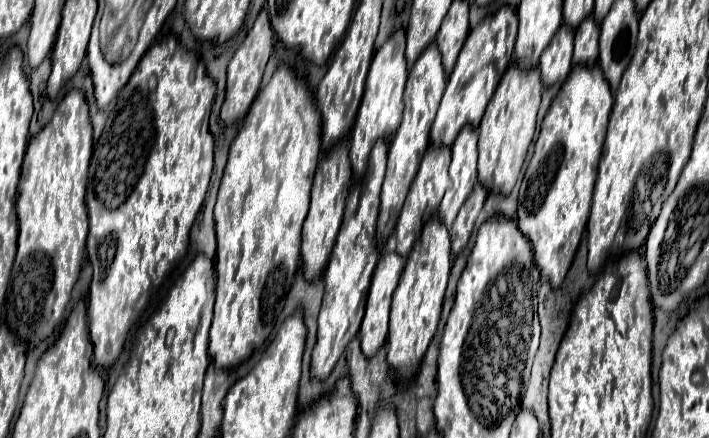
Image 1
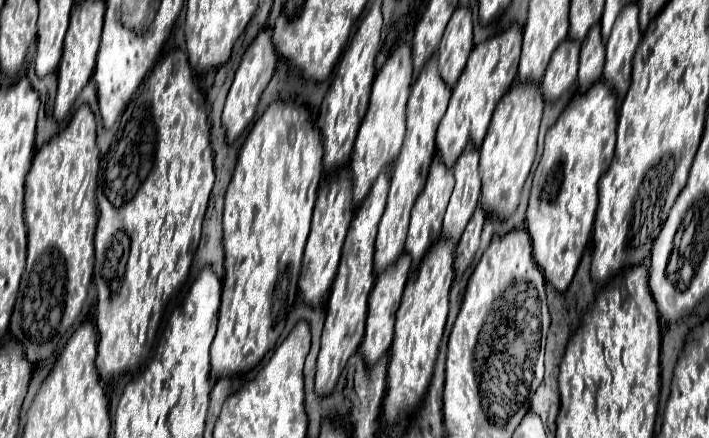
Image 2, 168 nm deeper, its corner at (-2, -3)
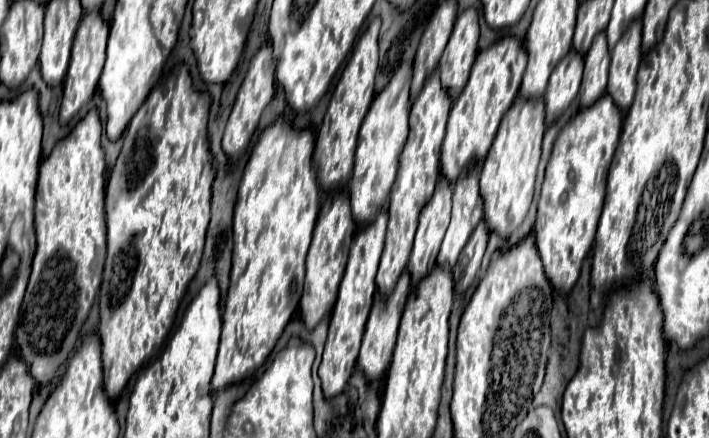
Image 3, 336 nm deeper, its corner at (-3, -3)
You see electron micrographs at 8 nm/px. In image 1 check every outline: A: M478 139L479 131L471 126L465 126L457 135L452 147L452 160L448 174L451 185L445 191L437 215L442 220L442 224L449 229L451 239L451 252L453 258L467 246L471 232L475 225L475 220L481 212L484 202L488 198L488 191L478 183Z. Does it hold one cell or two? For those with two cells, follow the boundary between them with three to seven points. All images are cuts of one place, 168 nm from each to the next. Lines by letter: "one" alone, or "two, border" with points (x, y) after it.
A: two, border (477, 182), (456, 213), (449, 229)

